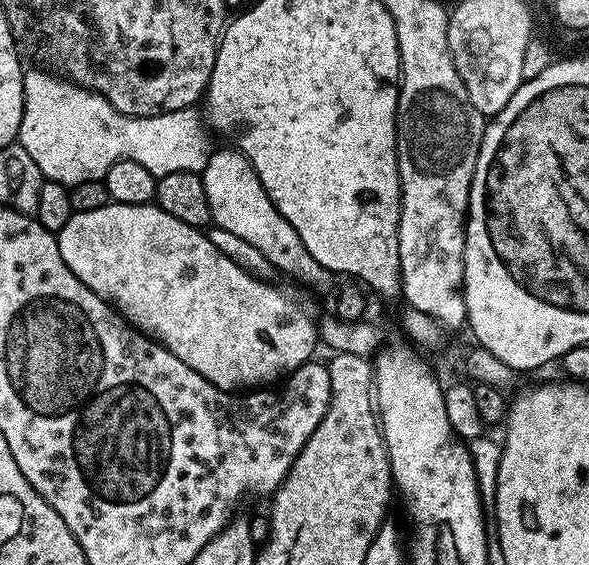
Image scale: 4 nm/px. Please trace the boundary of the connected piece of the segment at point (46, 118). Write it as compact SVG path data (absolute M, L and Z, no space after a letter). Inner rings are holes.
M27 68L22 75L24 115L20 119L17 144L32 155L32 163L40 167L45 180L67 187L101 181L108 167L117 161L140 163L156 179L176 171L201 174L208 163L212 133L197 108L151 117L129 117L116 111L104 95L93 89L76 85L45 68L34 68L38 69Z

